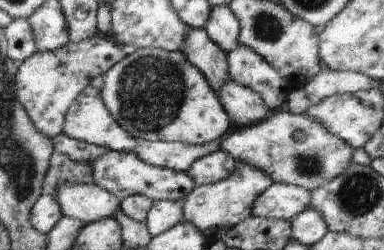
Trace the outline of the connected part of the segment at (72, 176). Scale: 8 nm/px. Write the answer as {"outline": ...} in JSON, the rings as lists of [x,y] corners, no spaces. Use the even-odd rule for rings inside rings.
{"outline":[[[51,152],[48,161],[49,171],[44,177],[42,195],[52,195],[55,182],[77,182],[78,184],[94,184],[91,178],[91,168],[83,162],[73,162],[61,152]]]}

